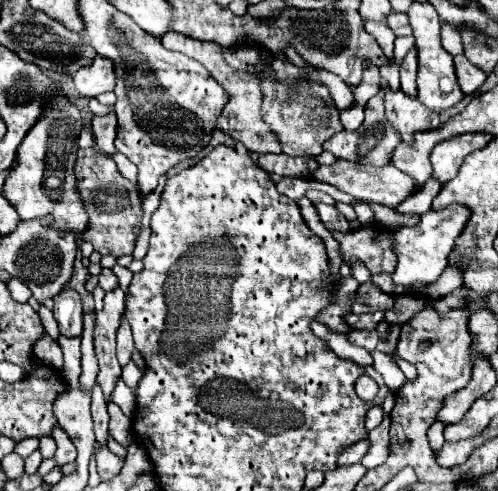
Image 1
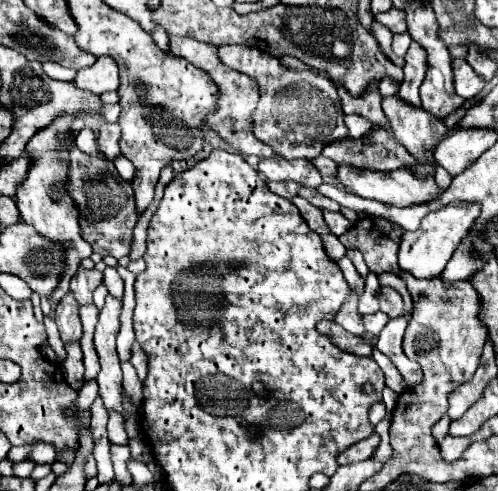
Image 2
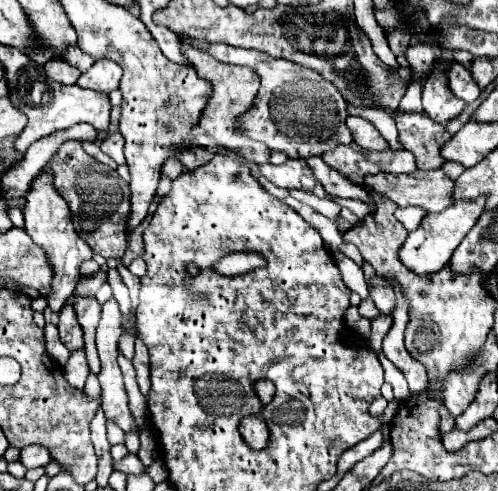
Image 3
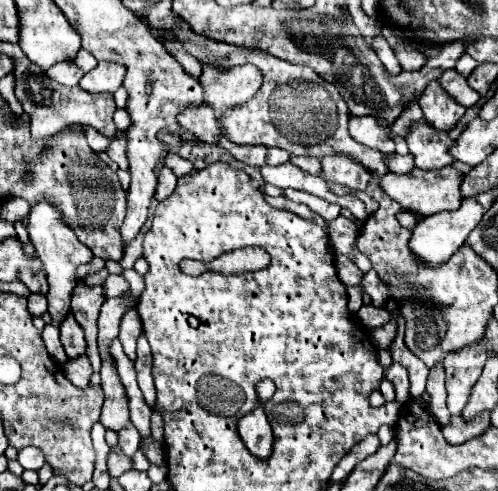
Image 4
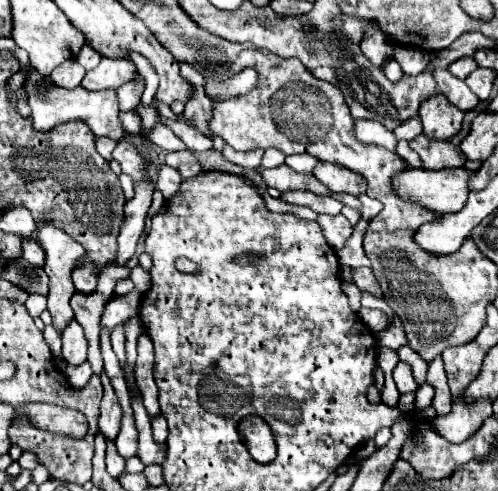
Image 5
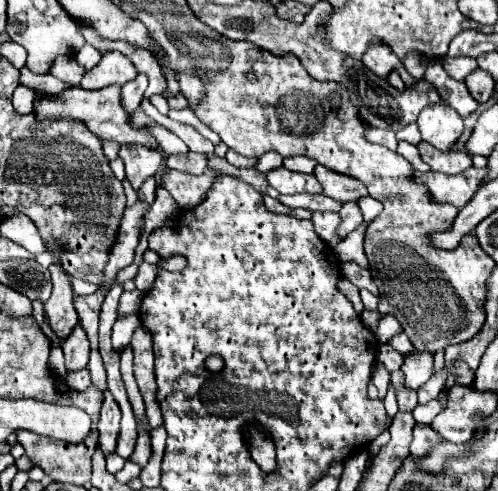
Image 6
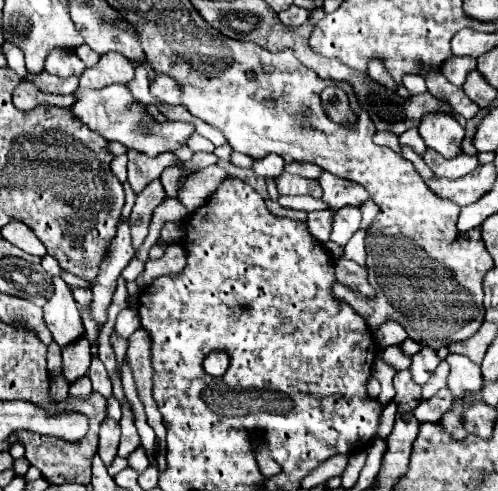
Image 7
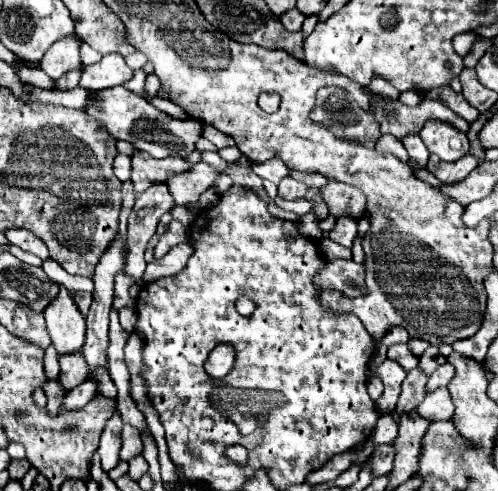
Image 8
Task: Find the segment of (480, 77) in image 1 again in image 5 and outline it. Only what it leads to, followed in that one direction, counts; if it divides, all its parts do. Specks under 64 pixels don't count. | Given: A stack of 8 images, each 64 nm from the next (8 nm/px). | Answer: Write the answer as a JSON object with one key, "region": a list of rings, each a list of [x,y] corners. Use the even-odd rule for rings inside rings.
{"region":[[[436,70],[436,84],[438,92],[442,92],[454,106],[458,106],[464,112],[476,108],[476,104],[480,102],[476,94],[464,84],[464,80],[456,78],[450,70]]]}

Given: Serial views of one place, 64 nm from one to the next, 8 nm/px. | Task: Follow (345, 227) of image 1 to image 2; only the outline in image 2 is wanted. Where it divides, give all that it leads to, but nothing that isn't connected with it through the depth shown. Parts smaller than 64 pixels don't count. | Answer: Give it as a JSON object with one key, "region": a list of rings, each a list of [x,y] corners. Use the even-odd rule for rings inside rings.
{"region":[[[323,210],[323,216],[331,232],[338,237],[346,233],[352,227],[350,221],[340,212]]]}

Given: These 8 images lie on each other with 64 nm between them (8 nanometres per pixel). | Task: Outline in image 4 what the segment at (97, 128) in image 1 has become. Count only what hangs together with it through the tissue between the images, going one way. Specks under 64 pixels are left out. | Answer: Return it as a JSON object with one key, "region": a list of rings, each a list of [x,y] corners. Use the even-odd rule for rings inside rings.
{"region":[[[116,134],[114,138],[110,138],[110,146],[106,150],[106,154],[124,170],[128,170],[128,160],[126,160],[126,138],[122,138],[120,134]]]}

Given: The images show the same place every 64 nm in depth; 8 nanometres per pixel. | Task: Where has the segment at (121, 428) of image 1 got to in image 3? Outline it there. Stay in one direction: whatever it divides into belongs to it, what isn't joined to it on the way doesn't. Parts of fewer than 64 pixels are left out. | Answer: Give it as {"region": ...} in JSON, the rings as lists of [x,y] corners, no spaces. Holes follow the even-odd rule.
{"region":[[[107,421],[107,438],[111,445],[124,443],[125,433],[113,421]]]}

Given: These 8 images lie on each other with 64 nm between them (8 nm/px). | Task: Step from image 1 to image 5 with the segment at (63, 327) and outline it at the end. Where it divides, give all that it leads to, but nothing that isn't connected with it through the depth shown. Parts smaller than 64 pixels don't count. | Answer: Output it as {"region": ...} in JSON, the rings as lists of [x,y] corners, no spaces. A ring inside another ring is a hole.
{"region":[[[72,320],[62,330],[62,356],[68,364],[82,364],[86,360],[86,350],[88,342],[84,338],[82,326],[76,320]]]}

